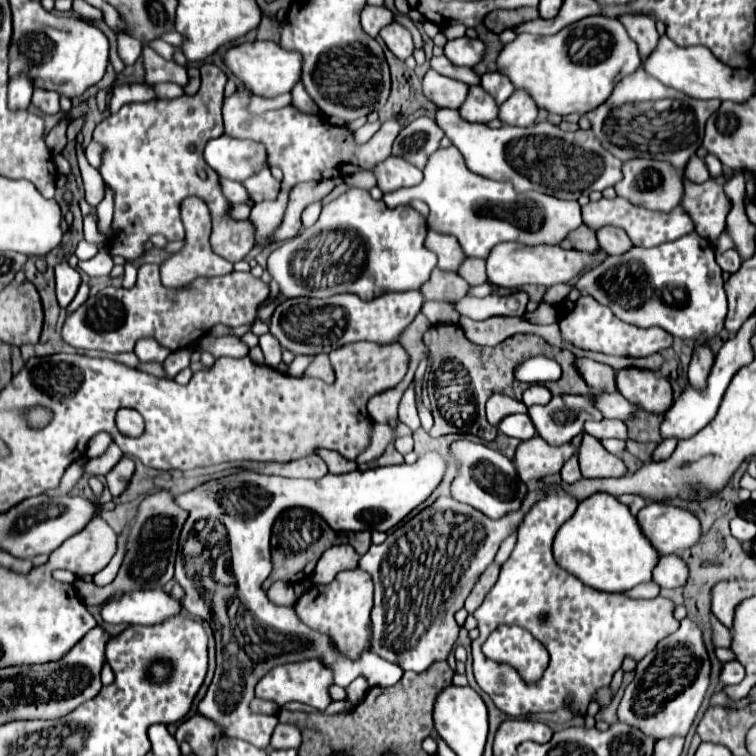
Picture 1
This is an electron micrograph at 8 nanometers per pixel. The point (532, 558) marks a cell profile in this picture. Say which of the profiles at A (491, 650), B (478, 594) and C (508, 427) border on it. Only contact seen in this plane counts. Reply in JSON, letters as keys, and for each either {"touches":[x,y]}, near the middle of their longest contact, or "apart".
{"A":{"touches":[509,663]},"B":{"touches":[489,591]},"C":"apart"}

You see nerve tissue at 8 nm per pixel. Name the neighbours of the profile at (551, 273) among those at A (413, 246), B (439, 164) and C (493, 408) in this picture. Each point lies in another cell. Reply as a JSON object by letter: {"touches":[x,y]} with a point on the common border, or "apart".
{"A":"apart","B":{"touches":[521,244]},"C":"apart"}

